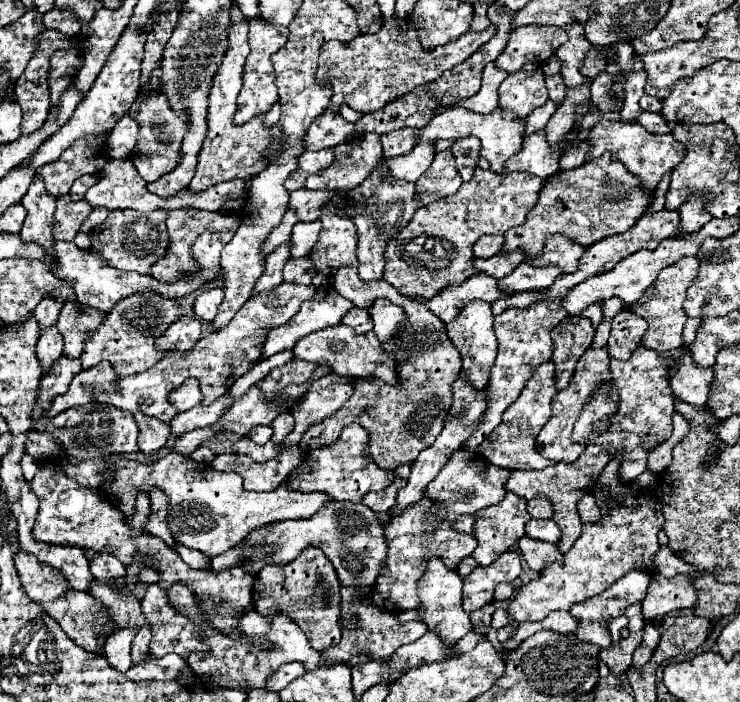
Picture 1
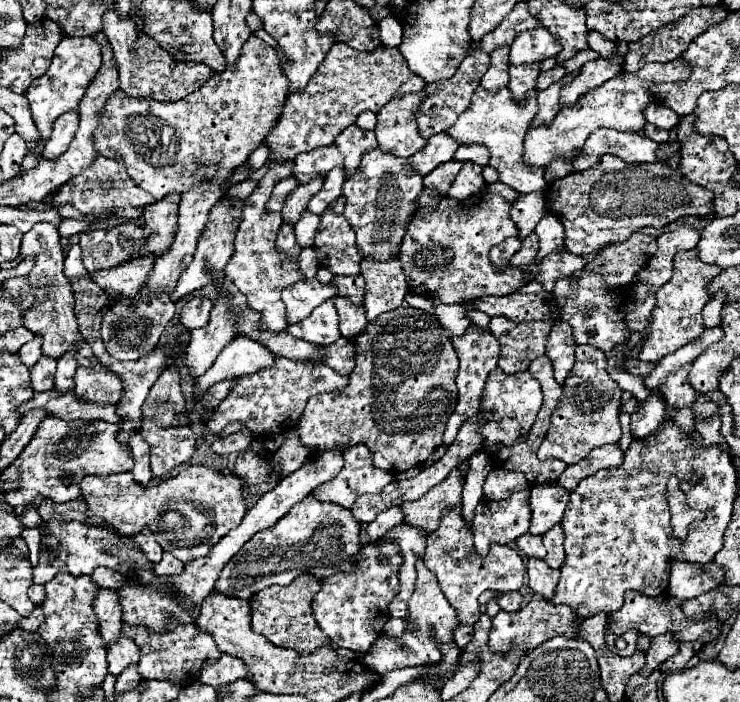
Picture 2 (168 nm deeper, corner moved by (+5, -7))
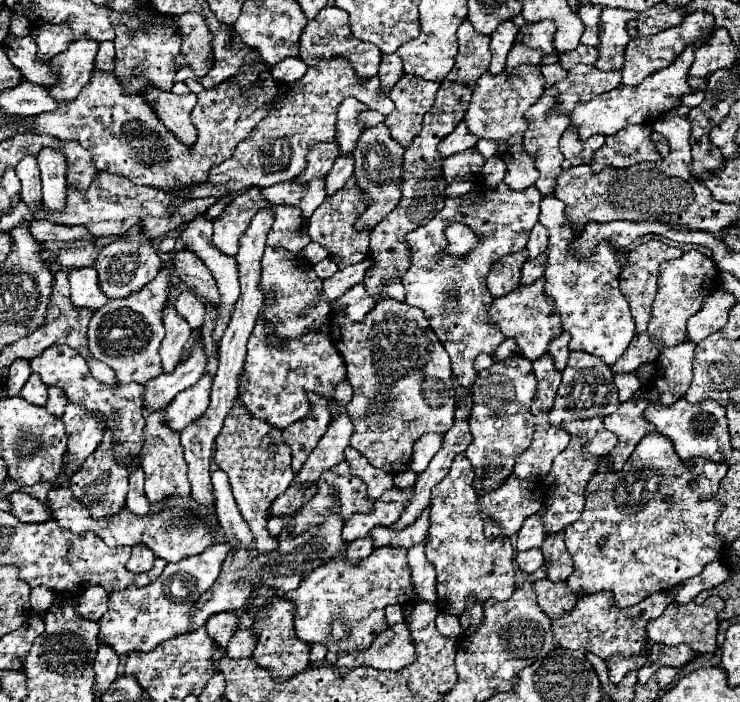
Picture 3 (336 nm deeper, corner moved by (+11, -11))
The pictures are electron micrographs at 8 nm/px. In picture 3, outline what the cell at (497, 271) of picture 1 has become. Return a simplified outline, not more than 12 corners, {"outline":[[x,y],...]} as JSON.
{"outline":[[537,223],[527,243],[529,261],[547,249],[547,229]]}

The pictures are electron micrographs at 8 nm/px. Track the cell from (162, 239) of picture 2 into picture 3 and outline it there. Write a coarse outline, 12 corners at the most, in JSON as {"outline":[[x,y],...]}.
{"outline":[[141,227],[109,243],[95,269],[109,299],[139,291],[163,261]]}

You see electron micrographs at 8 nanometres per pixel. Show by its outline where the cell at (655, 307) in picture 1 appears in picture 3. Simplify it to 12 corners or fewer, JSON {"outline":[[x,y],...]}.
{"outline":[[687,251],[659,267],[649,337],[683,343],[715,263]]}

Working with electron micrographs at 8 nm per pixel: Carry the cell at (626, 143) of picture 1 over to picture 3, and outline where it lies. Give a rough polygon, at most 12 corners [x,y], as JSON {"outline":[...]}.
{"outline":[[569,127],[559,141],[565,157],[563,169],[591,163],[593,153],[605,143],[603,135],[587,141]]}

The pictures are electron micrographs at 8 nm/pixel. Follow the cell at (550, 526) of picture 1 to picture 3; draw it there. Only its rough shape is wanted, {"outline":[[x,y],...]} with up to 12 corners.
{"outline":[[539,549],[515,555],[521,571],[533,573],[543,565]]}

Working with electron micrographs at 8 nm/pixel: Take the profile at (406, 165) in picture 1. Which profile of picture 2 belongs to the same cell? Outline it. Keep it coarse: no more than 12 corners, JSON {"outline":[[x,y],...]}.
{"outline":[[437,133],[411,157],[413,169],[427,175],[451,161],[459,143]]}

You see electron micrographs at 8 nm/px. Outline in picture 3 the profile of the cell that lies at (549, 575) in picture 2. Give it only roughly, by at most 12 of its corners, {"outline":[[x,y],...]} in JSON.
{"outline":[[563,581],[533,583],[539,607],[553,619],[575,607]]}

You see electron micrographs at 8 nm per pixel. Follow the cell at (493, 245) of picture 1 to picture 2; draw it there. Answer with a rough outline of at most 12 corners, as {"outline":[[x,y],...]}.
{"outline":[[517,237],[505,239],[491,249],[489,259],[497,269],[507,269],[521,249]]}

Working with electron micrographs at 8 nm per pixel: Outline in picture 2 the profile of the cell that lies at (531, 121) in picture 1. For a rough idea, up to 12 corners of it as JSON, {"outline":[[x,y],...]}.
{"outline":[[577,73],[539,91],[539,113],[531,127],[551,123],[561,109],[561,89],[571,83]]}

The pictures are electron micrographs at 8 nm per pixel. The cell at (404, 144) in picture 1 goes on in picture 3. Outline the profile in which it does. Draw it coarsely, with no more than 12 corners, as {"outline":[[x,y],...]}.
{"outline":[[403,75],[383,123],[407,149],[419,135],[439,83]]}

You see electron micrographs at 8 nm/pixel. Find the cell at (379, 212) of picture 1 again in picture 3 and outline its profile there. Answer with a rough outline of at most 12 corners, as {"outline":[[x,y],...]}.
{"outline":[[383,123],[353,151],[357,189],[371,199],[355,229],[369,231],[401,199],[405,149]]}

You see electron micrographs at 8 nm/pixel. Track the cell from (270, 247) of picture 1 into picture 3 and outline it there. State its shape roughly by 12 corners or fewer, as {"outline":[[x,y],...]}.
{"outline":[[337,141],[313,143],[305,171],[293,179],[325,179],[337,159]]}

